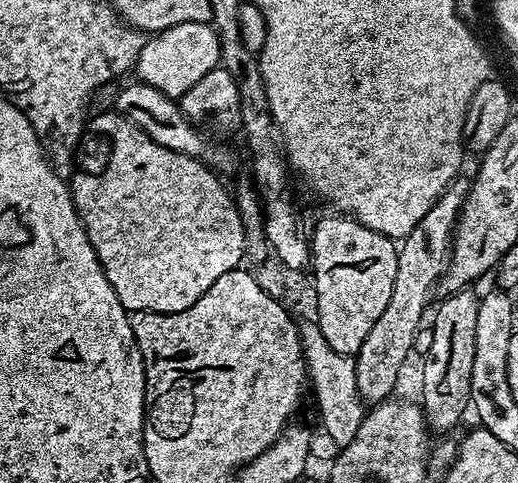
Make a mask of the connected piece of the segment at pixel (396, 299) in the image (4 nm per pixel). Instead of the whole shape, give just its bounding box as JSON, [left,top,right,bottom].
[354,178,469,405]

